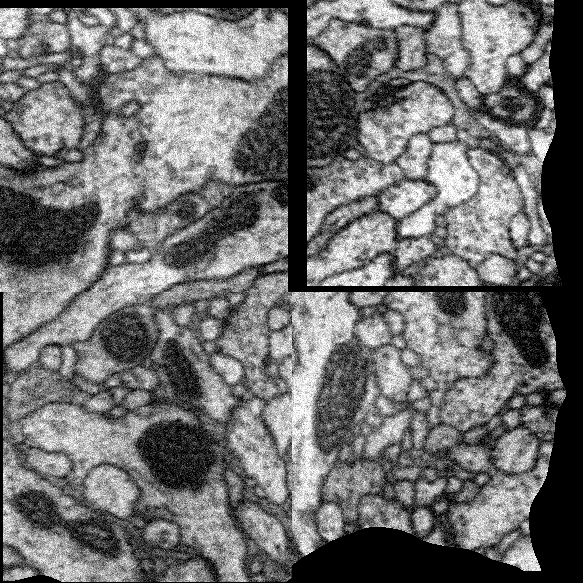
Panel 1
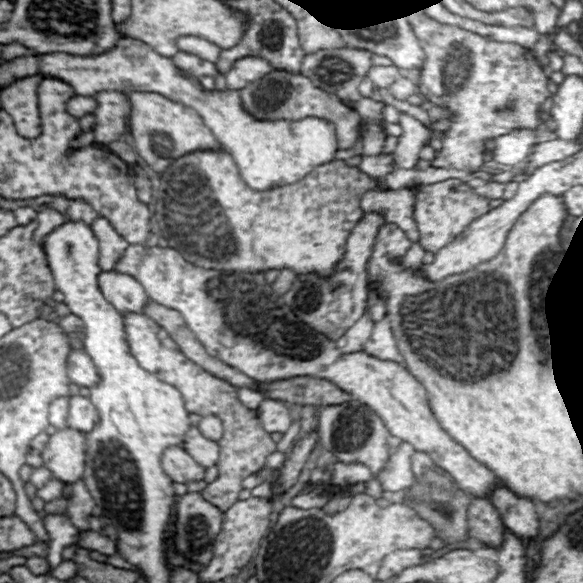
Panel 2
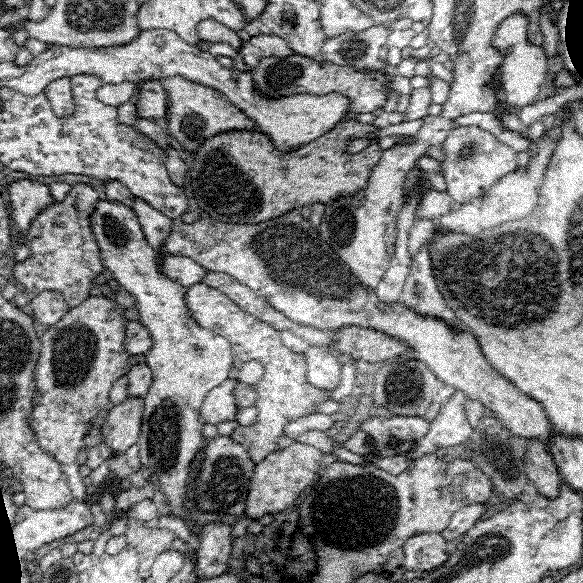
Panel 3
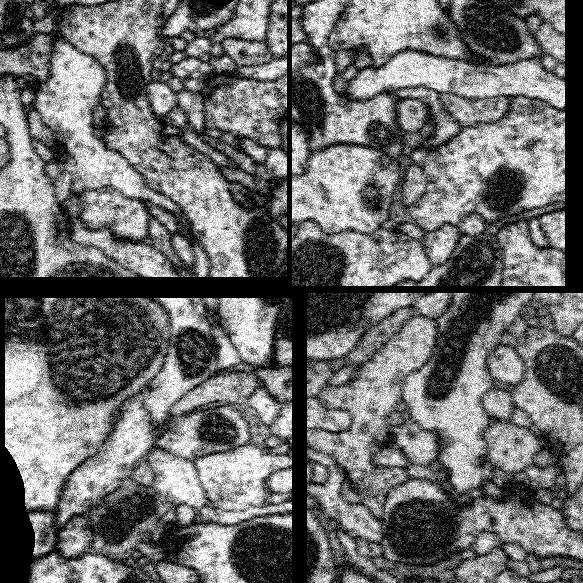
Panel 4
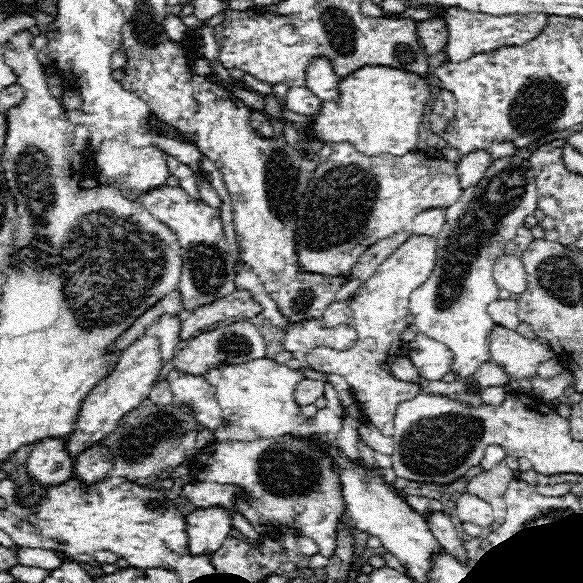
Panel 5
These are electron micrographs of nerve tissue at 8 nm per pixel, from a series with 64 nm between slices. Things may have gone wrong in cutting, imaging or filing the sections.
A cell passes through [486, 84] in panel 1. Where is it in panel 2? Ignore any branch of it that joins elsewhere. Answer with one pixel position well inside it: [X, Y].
[20, 102]

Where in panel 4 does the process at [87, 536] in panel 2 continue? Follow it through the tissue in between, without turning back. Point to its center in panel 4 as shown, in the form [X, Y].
[488, 541]

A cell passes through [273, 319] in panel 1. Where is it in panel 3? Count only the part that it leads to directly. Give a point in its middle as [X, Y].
[250, 373]

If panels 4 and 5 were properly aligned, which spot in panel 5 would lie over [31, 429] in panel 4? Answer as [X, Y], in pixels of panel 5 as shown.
[47, 351]

